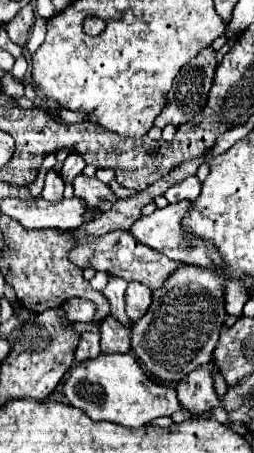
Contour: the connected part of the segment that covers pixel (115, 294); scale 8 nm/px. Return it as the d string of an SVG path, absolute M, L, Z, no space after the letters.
M109 276L109 284L101 292L111 304L111 314L117 316L117 320L125 322L125 326L131 328L131 320L125 316L125 288L127 288L127 282L123 278Z

